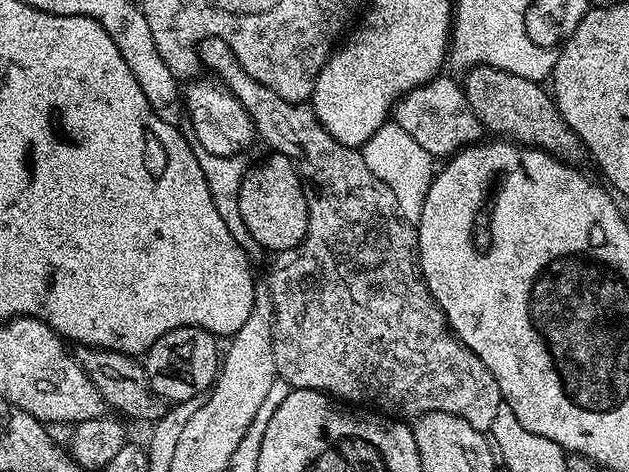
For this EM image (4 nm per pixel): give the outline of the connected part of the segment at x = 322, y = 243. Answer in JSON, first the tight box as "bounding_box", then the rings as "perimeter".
{"bounding_box":[198,36,502,433],"perimeter":[[[213,36],[206,38],[200,43],[198,51],[201,65],[212,71],[209,73],[219,77],[223,84],[236,95],[238,102],[242,102],[242,106],[254,122],[259,139],[261,141],[264,139],[273,153],[286,155],[296,164],[300,178],[303,180],[305,196],[308,199],[309,230],[303,242],[294,249],[275,253],[273,260],[276,261],[273,262],[272,269],[266,273],[270,286],[270,298],[274,302],[274,314],[276,315],[272,341],[274,342],[274,362],[279,379],[285,380],[292,388],[313,388],[316,392],[325,393],[344,402],[351,402],[353,405],[373,404],[376,407],[373,409],[392,418],[408,418],[404,416],[419,418],[431,412],[454,414],[458,418],[470,422],[470,426],[474,426],[480,432],[487,433],[494,426],[494,418],[498,414],[498,406],[502,402],[500,387],[494,374],[490,374],[490,370],[486,370],[482,358],[478,358],[478,354],[474,354],[454,335],[448,326],[448,319],[444,317],[444,312],[436,305],[435,298],[430,294],[424,277],[420,274],[416,229],[405,221],[399,212],[394,190],[390,190],[390,186],[386,186],[386,182],[382,182],[378,178],[374,178],[374,174],[370,174],[370,166],[366,166],[363,151],[346,146],[334,139],[321,126],[314,110],[307,103],[282,98],[274,90],[262,86],[262,82],[250,78],[250,74],[246,74],[246,70],[242,70],[234,50],[230,50],[230,46],[226,42],[222,42],[222,38]]]}

